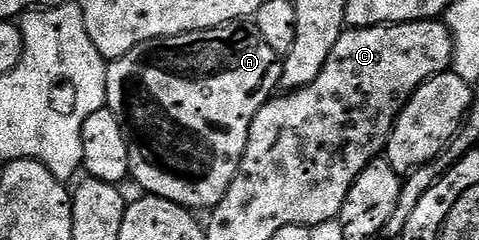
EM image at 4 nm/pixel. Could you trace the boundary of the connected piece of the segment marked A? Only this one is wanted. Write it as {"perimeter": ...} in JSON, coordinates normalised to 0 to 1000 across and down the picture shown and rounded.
{"perimeter":[[[511,79],[505,88],[486,88],[480,104],[459,104],[451,121],[424,121],[422,129],[405,129],[403,138],[382,138],[380,146],[355,146],[353,154],[332,154],[319,171],[307,171],[296,179],[288,196],[280,196],[280,213],[271,213],[263,229],[255,229],[244,254],[232,258],[225,275],[225,308],[221,313],[221,396],[225,417],[221,425],[223,450],[232,454],[240,488],[251,492],[263,525],[263,550],[267,563],[267,583],[271,592],[267,613],[267,642],[271,646],[271,721],[284,754],[294,771],[299,800],[303,808],[315,813],[319,821],[336,821],[338,829],[355,829],[363,846],[374,854],[384,854],[388,867],[403,879],[420,879],[418,871],[428,871],[428,879],[441,879],[459,850],[461,829],[476,808],[476,783],[480,763],[491,746],[493,717],[501,692],[501,667],[505,646],[514,629],[514,596],[522,579],[522,513],[530,513],[530,479],[539,479],[543,450],[557,429],[557,421],[568,417],[572,392],[585,371],[585,317],[589,313],[589,238],[587,225],[572,213],[572,196],[564,196],[564,179],[555,179],[555,163],[547,163],[547,129],[539,129],[532,83]]]}

